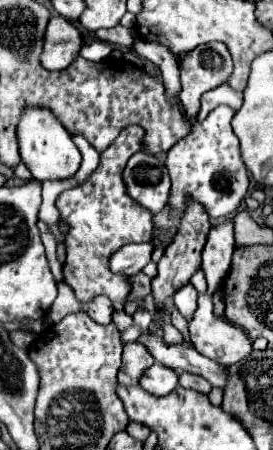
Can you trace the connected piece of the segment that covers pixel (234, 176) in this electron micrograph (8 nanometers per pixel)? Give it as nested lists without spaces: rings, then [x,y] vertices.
[[[216,106],[206,116],[206,120],[196,122],[196,128],[176,146],[172,146],[172,150],[168,150],[166,168],[172,180],[168,208],[172,218],[182,218],[186,204],[192,200],[198,202],[204,210],[208,210],[210,218],[218,220],[234,214],[240,202],[244,200],[250,180],[248,180],[248,170],[240,160],[238,138],[230,126],[232,116],[234,110],[230,106]]]

